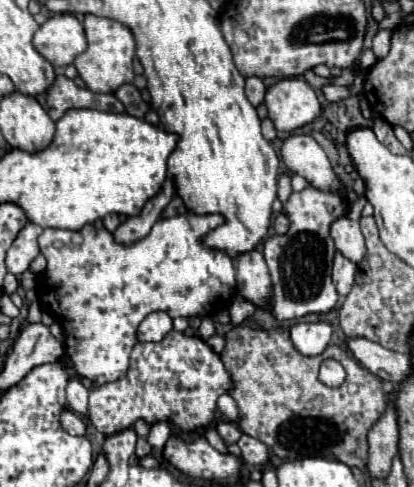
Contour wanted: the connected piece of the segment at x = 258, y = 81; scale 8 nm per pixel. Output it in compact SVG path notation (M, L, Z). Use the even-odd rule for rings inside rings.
M258 76L246 78L246 96L254 106L258 106L264 100L264 94L266 94L266 86L264 86L262 78L258 78Z

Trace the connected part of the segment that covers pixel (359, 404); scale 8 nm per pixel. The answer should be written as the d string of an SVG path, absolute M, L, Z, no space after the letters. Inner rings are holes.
M234 326L226 334L226 348L220 354L228 372L234 380L234 390L230 390L230 396L236 400L240 410L240 430L252 438L258 438L264 442L270 450L270 464L280 466L286 460L300 460L300 458L328 458L328 460L340 460L348 464L350 468L366 468L368 462L368 440L366 434L370 426L380 418L380 414L386 408L386 398L382 392L382 380L378 376L372 376L346 348L342 346L328 346L318 356L304 356L296 352L290 332L282 326L272 330L254 330L250 326ZM332 358L340 362L346 370L346 380L338 388L328 388L318 380L318 368L322 360Z

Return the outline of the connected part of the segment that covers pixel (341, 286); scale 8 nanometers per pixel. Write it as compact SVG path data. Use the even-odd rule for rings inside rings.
M336 252L332 280L334 280L334 286L340 296L348 296L348 292L352 290L352 284L354 284L354 276L356 276L356 264L352 264L340 252Z

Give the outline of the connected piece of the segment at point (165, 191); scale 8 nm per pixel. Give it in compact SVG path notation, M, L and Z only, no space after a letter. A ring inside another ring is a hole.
M168 178L164 182L160 194L154 196L152 200L148 200L148 204L142 208L142 212L140 212L138 218L128 218L124 224L120 224L116 228L116 232L112 234L114 240L118 244L134 244L134 242L142 240L144 236L148 236L148 232L152 230L154 222L158 220L162 208L172 200L172 194L174 194L174 184Z

